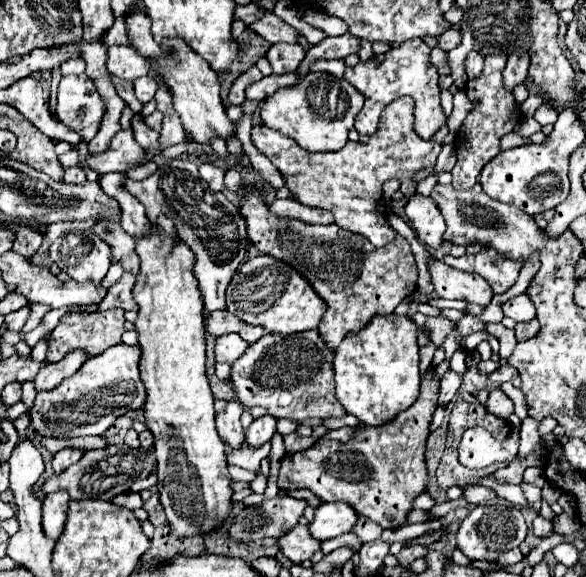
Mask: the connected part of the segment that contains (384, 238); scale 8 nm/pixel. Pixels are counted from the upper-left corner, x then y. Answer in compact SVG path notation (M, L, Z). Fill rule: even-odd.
M400 96L384 108L380 126L366 144L348 140L338 152L312 154L298 148L298 144L286 136L268 136L268 128L260 122L252 126L252 142L282 172L284 186L292 192L296 202L332 212L338 228L362 234L374 246L386 246L396 236L386 222L382 184L396 178L402 184L402 192L416 192L418 184L414 182L414 174L432 168L442 148L438 142L422 140L414 132L414 102L410 96Z

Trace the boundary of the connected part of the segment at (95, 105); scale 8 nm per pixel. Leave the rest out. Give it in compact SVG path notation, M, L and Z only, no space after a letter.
M62 76L56 116L64 124L74 128L82 140L90 142L102 124L102 114L106 114L106 106L88 76Z

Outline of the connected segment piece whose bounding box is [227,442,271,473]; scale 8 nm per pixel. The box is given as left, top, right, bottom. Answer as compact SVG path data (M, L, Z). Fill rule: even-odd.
M270 442L260 448L249 448L244 444L238 450L232 450L227 454L228 465L239 466L255 473L260 472L261 461L269 456L271 450Z

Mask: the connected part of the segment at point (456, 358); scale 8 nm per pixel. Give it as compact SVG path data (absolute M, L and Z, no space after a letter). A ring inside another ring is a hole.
M456 351L450 360L450 369L458 374L464 374L467 369L465 358L466 353L464 351Z

